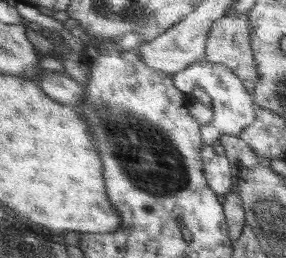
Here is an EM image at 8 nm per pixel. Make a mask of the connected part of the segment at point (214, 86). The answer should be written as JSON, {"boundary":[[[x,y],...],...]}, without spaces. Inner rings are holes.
{"boundary":[[[207,60],[190,64],[185,70],[172,75],[172,80],[180,92],[193,91],[195,86],[200,86],[211,98],[213,120],[201,129],[201,140],[204,144],[217,145],[221,135],[239,135],[254,121],[257,107],[252,103],[252,95],[245,89],[243,80],[224,64],[210,63]]]}

